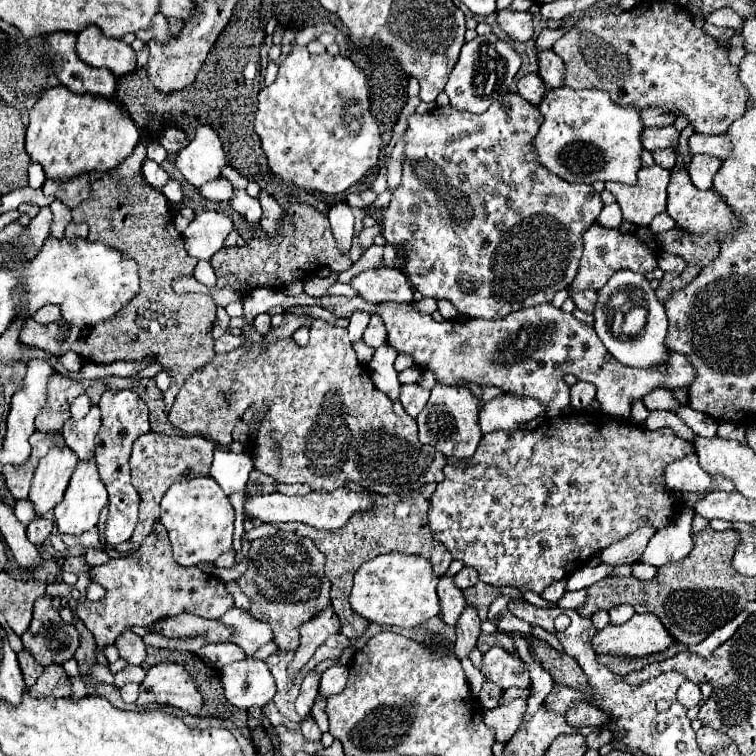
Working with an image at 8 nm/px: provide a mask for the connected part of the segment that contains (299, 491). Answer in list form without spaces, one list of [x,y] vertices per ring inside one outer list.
[[[279,484],[277,491],[289,495],[305,495],[307,492],[309,492],[309,488],[307,488],[307,485],[305,484],[293,484],[293,485],[286,485],[286,484]]]

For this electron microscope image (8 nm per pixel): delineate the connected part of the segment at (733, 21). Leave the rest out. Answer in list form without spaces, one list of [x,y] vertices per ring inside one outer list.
[[[721,8],[721,10],[715,10],[711,12],[709,16],[705,16],[707,22],[715,24],[715,26],[723,26],[723,28],[733,28],[735,32],[741,32],[743,28],[743,18],[731,10],[731,8]]]

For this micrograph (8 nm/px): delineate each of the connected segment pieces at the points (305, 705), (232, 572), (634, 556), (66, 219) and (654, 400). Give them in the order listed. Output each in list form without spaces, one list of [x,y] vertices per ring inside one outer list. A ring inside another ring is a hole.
[[[309,672],[303,680],[303,686],[301,686],[301,692],[295,700],[295,710],[301,718],[305,718],[309,712],[311,712],[311,706],[315,702],[315,696],[317,696],[317,690],[319,690],[319,674],[317,672]]]
[[[243,560],[241,564],[235,564],[235,566],[229,568],[229,570],[225,570],[225,568],[215,568],[215,576],[217,576],[221,582],[237,580],[237,578],[245,572],[245,564],[247,564],[247,560]]]
[[[647,522],[643,524],[639,530],[635,530],[631,534],[631,538],[625,538],[621,542],[611,544],[609,548],[599,552],[601,564],[609,564],[609,566],[621,566],[621,564],[635,564],[643,550],[647,548],[647,542],[651,540],[651,536],[655,534],[653,526]]]
[[[55,200],[51,204],[51,210],[53,210],[53,224],[51,224],[51,234],[55,238],[61,238],[63,232],[65,232],[65,226],[71,222],[71,208],[65,206],[63,202]]]
[[[655,388],[651,390],[651,394],[647,394],[643,398],[647,410],[677,410],[679,406],[683,406],[675,396],[673,396],[673,390],[669,388]]]

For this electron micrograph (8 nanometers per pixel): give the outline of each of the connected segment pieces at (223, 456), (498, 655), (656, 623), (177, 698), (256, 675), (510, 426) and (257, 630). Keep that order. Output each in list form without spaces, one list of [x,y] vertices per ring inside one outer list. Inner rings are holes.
[[[221,446],[215,448],[215,458],[211,464],[211,478],[217,480],[217,484],[223,488],[225,494],[243,492],[247,488],[251,470],[253,470],[253,460],[247,452],[237,454]]]
[[[497,646],[489,648],[487,654],[483,656],[483,672],[487,680],[495,682],[503,690],[511,686],[519,686],[519,688],[531,686],[529,670],[523,664],[523,660],[517,656],[517,652],[511,654]]]
[[[635,614],[625,624],[607,624],[593,636],[597,654],[629,654],[635,658],[655,654],[673,644],[673,638],[655,614]]]
[[[161,662],[147,670],[137,704],[167,704],[197,716],[203,706],[203,696],[181,664]]]
[[[243,658],[221,670],[225,698],[237,708],[265,706],[275,696],[275,680],[265,662]]]
[[[503,394],[491,402],[485,402],[479,412],[481,432],[489,434],[495,430],[519,430],[521,424],[543,414],[543,404],[533,398],[515,398],[513,394]]]
[[[231,608],[223,618],[219,618],[223,624],[233,626],[237,634],[233,636],[233,642],[243,648],[243,652],[249,656],[253,654],[259,646],[267,644],[273,640],[271,626],[265,622],[255,620],[253,616],[247,614],[243,608]]]

